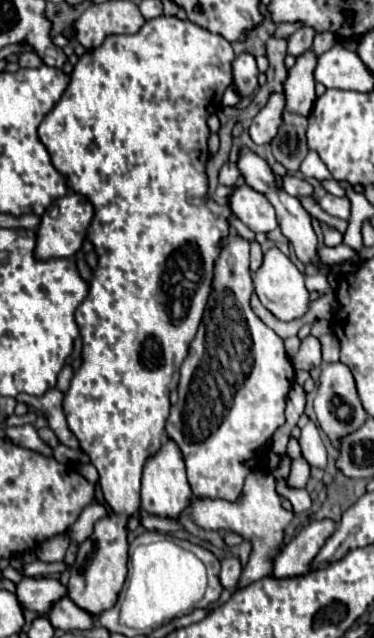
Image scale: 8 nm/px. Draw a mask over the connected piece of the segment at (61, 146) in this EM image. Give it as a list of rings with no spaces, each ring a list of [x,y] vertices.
[[[155,17],[145,21],[145,25],[135,33],[135,35],[109,35],[101,47],[87,51],[85,55],[79,57],[71,71],[69,85],[65,93],[61,95],[59,103],[45,115],[43,123],[39,125],[39,139],[45,145],[45,149],[51,155],[53,167],[67,179],[67,187],[79,195],[85,195],[93,207],[95,215],[93,221],[87,229],[87,239],[93,243],[95,253],[99,257],[97,267],[93,269],[93,277],[89,283],[89,293],[85,301],[77,307],[75,321],[83,339],[83,353],[81,353],[81,367],[73,375],[69,391],[63,397],[63,413],[67,417],[71,433],[79,439],[81,449],[89,455],[89,461],[97,467],[99,471],[99,487],[103,491],[103,499],[109,505],[111,513],[95,523],[93,535],[79,545],[77,551],[77,561],[71,565],[71,579],[69,579],[69,599],[77,603],[81,609],[87,609],[93,615],[99,615],[101,611],[113,607],[113,601],[117,601],[117,593],[121,591],[125,577],[127,577],[127,525],[133,515],[139,513],[141,509],[141,475],[143,467],[149,457],[153,457],[165,437],[165,421],[169,415],[169,395],[179,383],[179,367],[183,359],[187,357],[189,343],[193,341],[197,327],[201,323],[207,299],[211,295],[211,285],[213,285],[213,273],[215,273],[215,261],[221,253],[219,243],[229,237],[231,233],[231,217],[233,211],[227,203],[215,203],[209,193],[207,193],[207,173],[205,173],[205,163],[207,163],[207,139],[209,139],[209,127],[207,127],[207,117],[215,113],[221,107],[221,99],[225,89],[233,83],[233,59],[235,53],[231,49],[231,43],[225,41],[225,37],[211,33],[191,21],[183,21],[179,17]]]

